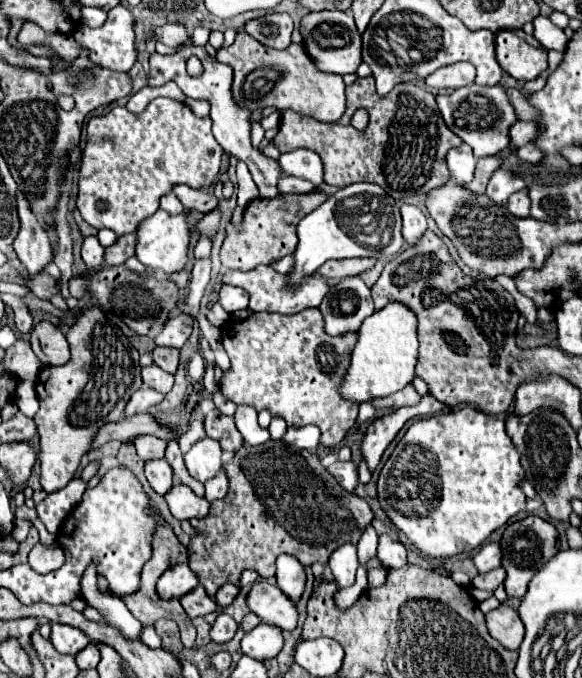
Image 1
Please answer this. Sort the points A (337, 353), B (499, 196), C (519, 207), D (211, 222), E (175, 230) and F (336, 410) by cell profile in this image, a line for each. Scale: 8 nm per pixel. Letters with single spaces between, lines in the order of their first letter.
A F
B
C
D
E

